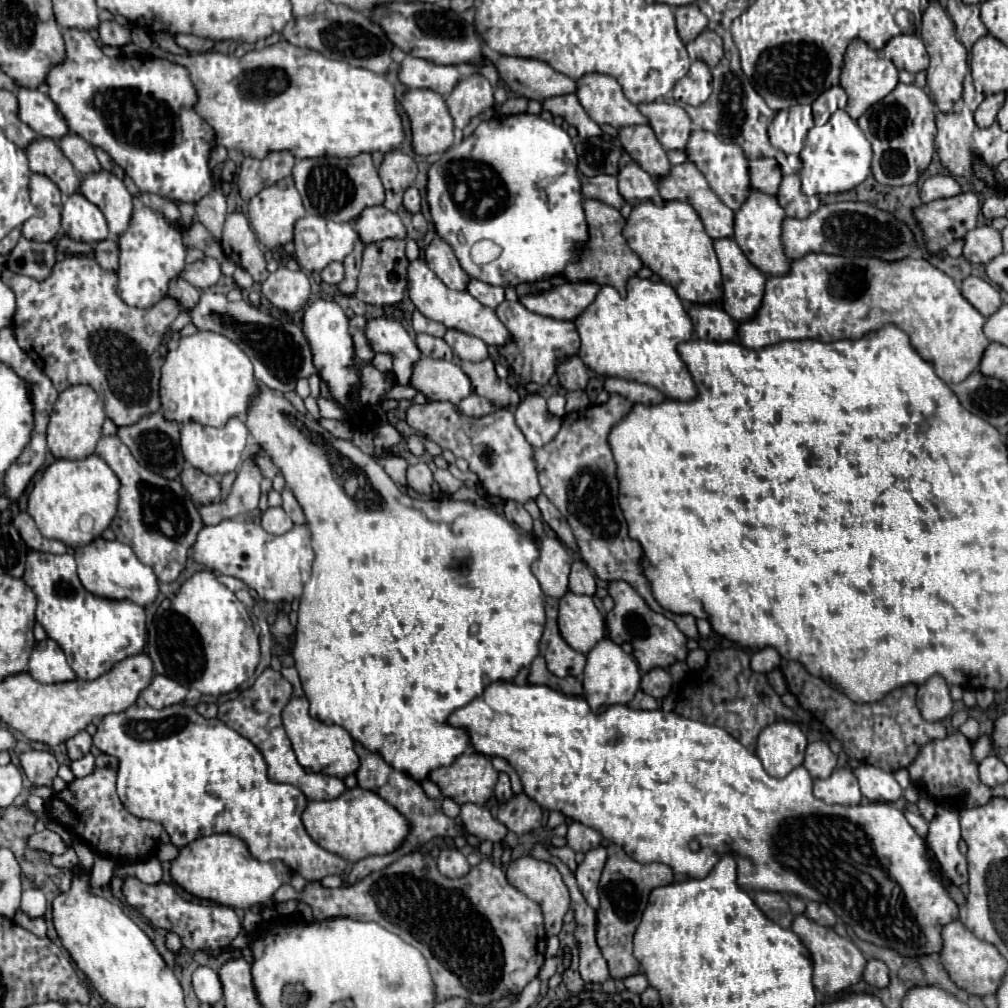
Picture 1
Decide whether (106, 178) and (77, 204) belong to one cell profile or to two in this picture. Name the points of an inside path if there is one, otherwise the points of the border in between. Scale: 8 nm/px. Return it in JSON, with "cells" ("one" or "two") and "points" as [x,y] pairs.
{"cells":"two","points":[[79,192],[90,203],[97,205],[98,209],[104,214],[108,224],[109,238]]}

